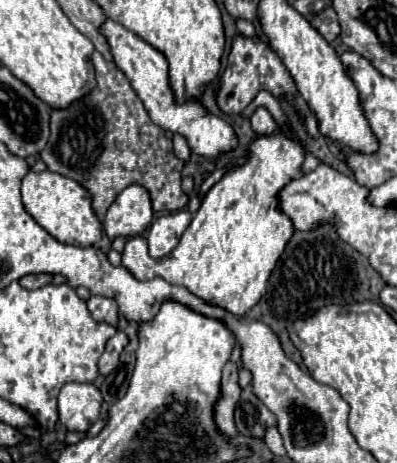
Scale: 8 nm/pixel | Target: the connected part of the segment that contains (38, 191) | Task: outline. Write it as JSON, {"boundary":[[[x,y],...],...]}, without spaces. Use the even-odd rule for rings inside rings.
{"boundary":[[[27,172],[21,182],[21,198],[25,210],[59,242],[71,246],[93,246],[101,240],[101,222],[91,210],[89,192],[75,180],[65,178],[57,172]]]}

